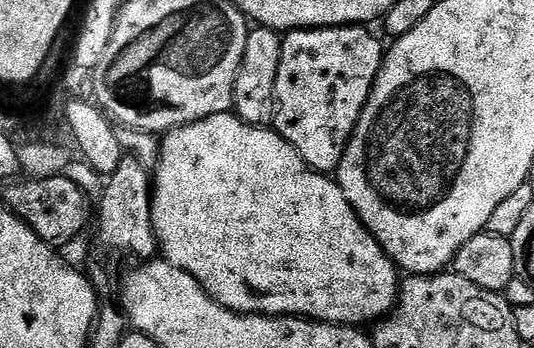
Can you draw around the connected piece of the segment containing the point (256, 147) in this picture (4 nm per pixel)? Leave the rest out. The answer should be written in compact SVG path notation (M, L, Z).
M234 113L214 114L197 120L188 126L169 130L162 135L159 148L159 165L153 171L153 189L151 192L151 227L155 233L158 253L162 261L189 272L197 284L217 304L229 308L238 314L266 314L268 316L290 316L292 318L314 318L316 322L337 322L340 326L356 328L374 324L380 318L386 318L395 308L399 299L401 274L395 261L381 248L381 244L368 232L365 224L353 212L345 192L341 192L334 177L320 174L312 166L301 160L298 152L279 134L278 130L265 126L251 126L236 118Z

